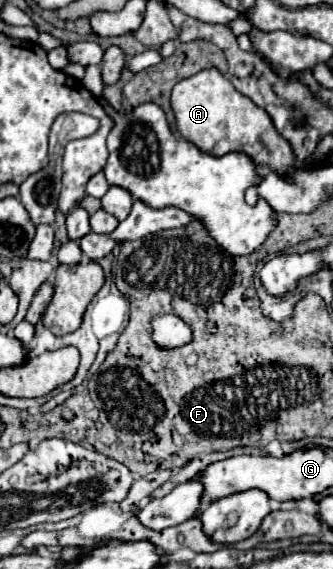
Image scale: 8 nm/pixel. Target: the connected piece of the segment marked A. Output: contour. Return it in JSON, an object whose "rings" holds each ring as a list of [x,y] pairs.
{"rings":[[[215,67],[179,81],[171,93],[171,109],[177,121],[177,131],[201,153],[221,157],[229,151],[245,151],[255,163],[267,165],[273,171],[285,173],[293,167],[293,151],[289,143],[277,135],[267,111],[241,95]]]}

